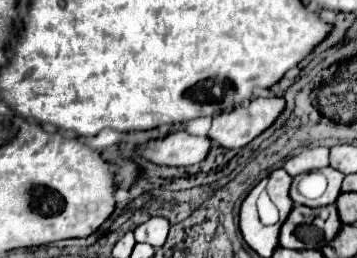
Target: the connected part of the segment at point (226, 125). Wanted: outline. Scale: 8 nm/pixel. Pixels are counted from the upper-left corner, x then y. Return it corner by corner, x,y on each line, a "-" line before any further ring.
256,97
248,107
234,107
232,111
224,111
214,117
208,139
226,149
244,147
270,127
282,109
284,99
280,97

